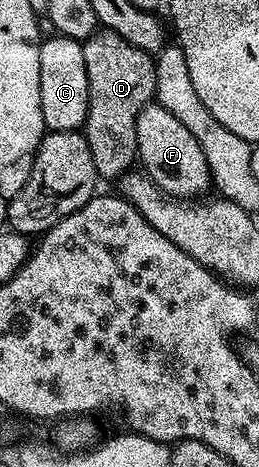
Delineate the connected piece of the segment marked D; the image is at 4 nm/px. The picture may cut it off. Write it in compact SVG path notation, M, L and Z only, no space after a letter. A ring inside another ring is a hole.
M96 29L83 42L85 72L89 76L89 108L85 133L89 152L93 152L93 168L100 179L118 180L136 165L137 116L155 96L155 58L121 40L117 32Z

